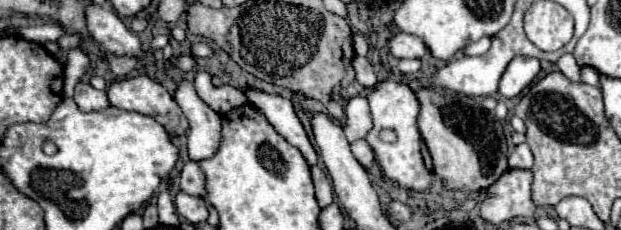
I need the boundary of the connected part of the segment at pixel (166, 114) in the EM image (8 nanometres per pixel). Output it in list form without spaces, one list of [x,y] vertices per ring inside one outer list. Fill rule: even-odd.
[[[148,76],[114,82],[108,90],[108,100],[114,108],[152,116],[170,134],[184,134],[188,130],[188,118],[174,96],[160,82],[150,80]]]

